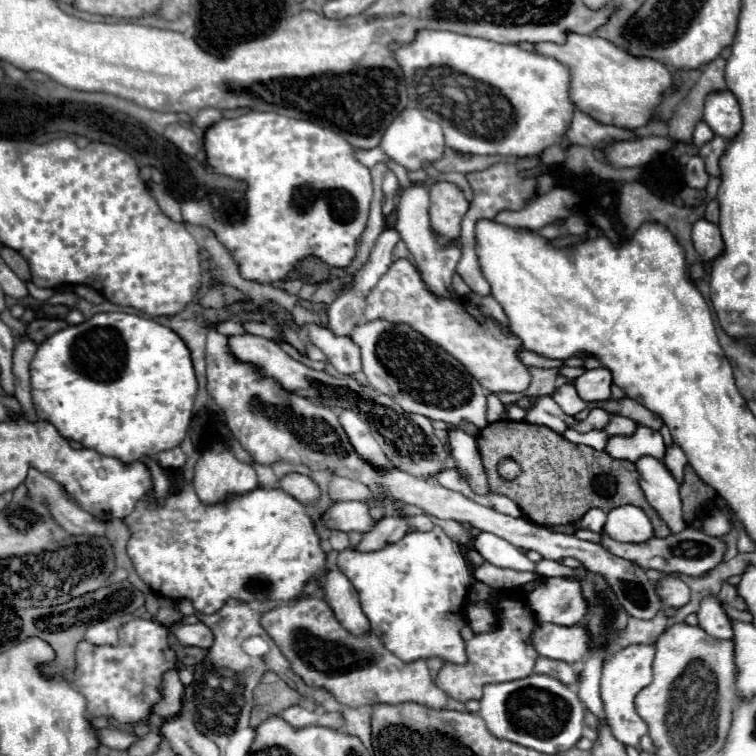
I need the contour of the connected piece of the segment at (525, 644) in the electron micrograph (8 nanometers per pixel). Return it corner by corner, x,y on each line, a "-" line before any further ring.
501,590
497,594
495,610
499,616
499,626
497,626
497,630
491,630
485,634
475,634
467,642
469,662
465,666
445,664
441,668
441,672
437,674
437,680
435,680
437,686
447,696
451,696
459,702
479,700
485,684
519,680
519,678
527,678
533,672
533,664
537,660
537,650
531,644
531,632
535,626
535,618
533,618
527,602
513,590

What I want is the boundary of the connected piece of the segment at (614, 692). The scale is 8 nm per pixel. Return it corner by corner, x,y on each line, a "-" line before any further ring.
629,646
609,658
609,662
603,664
603,678
601,678
601,700
603,700
603,712
605,720
599,720
599,728
609,726
613,736
639,752
643,752
639,740
649,732
647,724
643,718
635,712
635,696
651,684
653,674
651,674
651,662
655,656
653,646

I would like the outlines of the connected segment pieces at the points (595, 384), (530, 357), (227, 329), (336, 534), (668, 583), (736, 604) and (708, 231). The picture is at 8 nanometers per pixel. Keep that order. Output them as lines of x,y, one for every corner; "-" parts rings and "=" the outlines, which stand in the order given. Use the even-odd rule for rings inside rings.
597,368
597,370
587,370
583,376
575,380
577,394
585,402
599,402
599,400
609,400
611,398
611,386
613,386
613,376
607,368
=
521,350
519,352
519,358
527,364
527,366
563,366
563,360
549,360
549,358
543,358
539,354
533,354
533,352
527,352
527,350
=
235,320
221,322
221,324
213,324
213,328
217,328
225,336
243,336
243,334
247,334
247,330
239,322
235,322
=
331,530
329,544
331,544
331,548
337,550
337,552
341,552
341,550
345,550
345,548
351,546
351,544
349,544
349,536
347,536
345,532
339,532
339,530
=
677,576
661,578
661,582
657,582
657,594
665,606
675,608
675,610
685,606
691,600
689,586
=
723,584
721,592
719,592
719,600
721,600
721,602
725,602
725,604
729,604
729,606
733,606
733,608
739,608
739,610
747,608
745,600
739,596
737,588
735,588
735,586
731,586
731,584
=
699,220
693,226
693,244
695,250
699,252
699,256
705,262
713,262
717,256
721,256
725,252
725,242
721,238
719,226
707,222
707,220

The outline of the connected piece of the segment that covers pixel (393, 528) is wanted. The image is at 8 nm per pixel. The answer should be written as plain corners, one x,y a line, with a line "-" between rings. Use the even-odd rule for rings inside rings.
385,516
377,522
377,526
371,532
363,534
361,544
357,550
379,550
381,546
389,542
401,540
409,530
409,518
407,516

